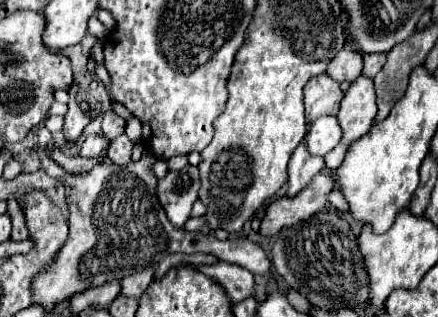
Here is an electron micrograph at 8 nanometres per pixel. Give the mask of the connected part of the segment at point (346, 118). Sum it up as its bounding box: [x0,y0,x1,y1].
[325,76,377,170]

